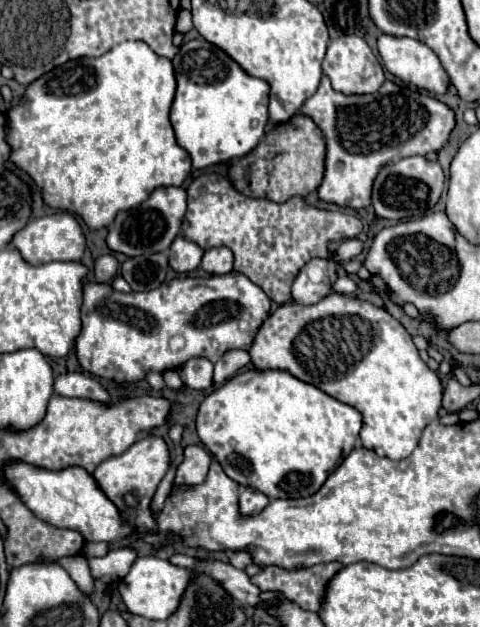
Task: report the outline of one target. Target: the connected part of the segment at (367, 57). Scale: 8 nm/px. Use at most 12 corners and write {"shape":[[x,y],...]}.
{"shape":[[359,35],[329,43],[323,73],[345,95],[375,93],[385,81]]}

